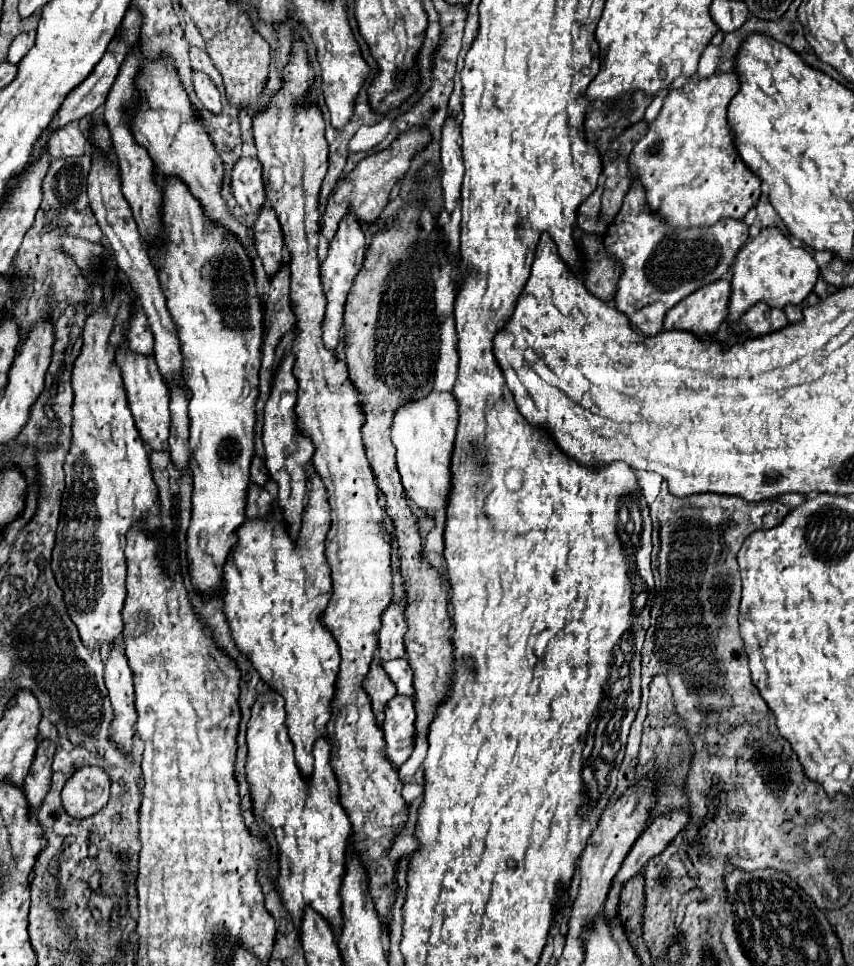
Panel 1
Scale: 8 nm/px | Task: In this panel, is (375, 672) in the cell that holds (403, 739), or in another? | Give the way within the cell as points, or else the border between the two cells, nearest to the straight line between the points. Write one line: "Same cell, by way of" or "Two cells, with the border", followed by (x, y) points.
Two cells, with the border (382, 727), (383, 722), (385, 721), (385, 708), (387, 702), (391, 698), (393, 698), (393, 696), (396, 696), (398, 693)

